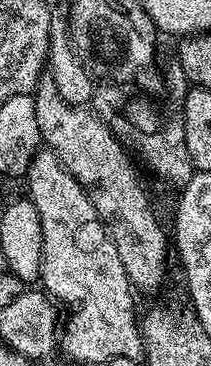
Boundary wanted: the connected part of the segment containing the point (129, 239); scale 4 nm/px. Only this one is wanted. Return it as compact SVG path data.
M41 76L34 96L41 142L58 155L62 167L78 179L90 203L94 203L94 211L98 211L100 221L118 251L118 259L122 259L122 267L126 267L133 290L158 288L168 273L170 233L160 226L155 211L148 206L148 193L136 178L129 150L91 108L66 103L52 76Z

